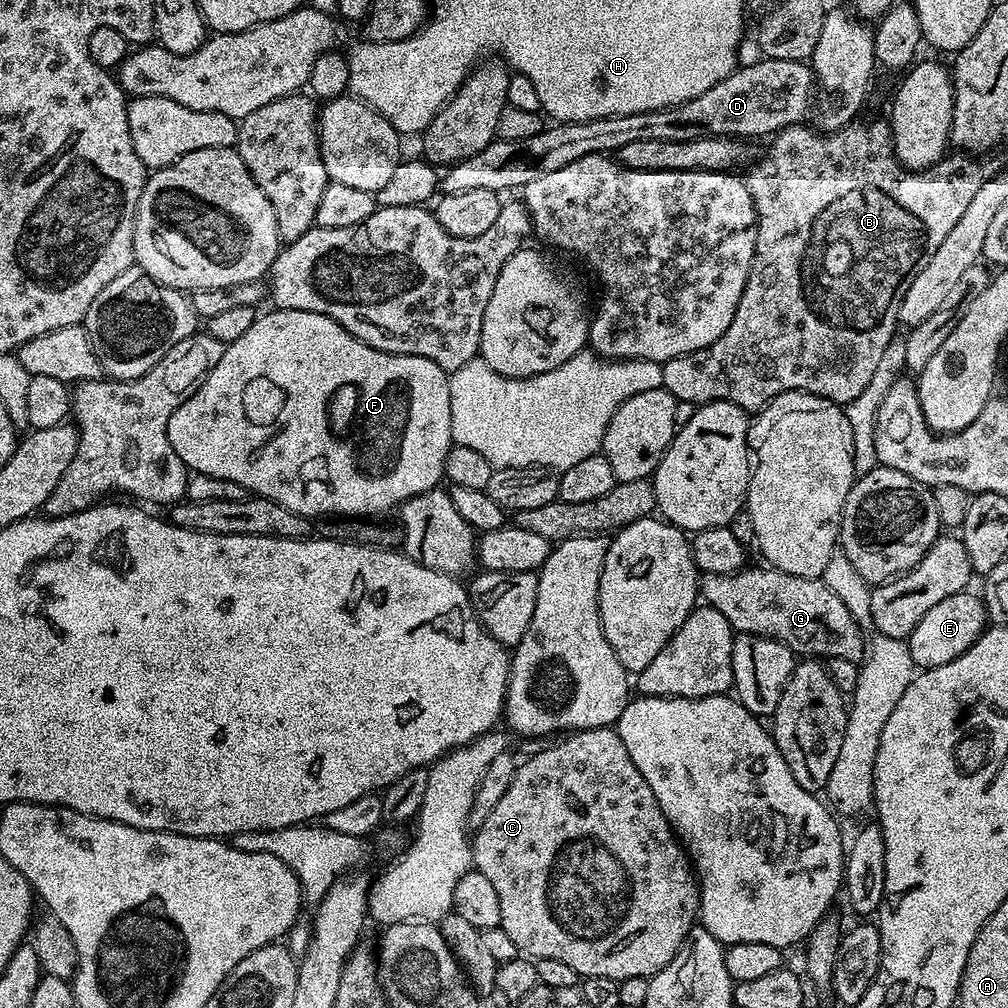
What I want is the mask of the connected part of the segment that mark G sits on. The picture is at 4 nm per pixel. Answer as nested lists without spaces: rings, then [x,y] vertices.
[[[745,566],[739,572],[730,574],[703,573],[698,580],[698,592],[707,607],[718,610],[733,630],[749,636],[768,636],[771,640],[781,640],[793,653],[804,658],[837,656],[840,660],[863,661],[866,655],[866,636],[860,633],[861,625],[846,610],[846,602],[825,586],[823,579],[791,576],[771,566],[751,568]]]

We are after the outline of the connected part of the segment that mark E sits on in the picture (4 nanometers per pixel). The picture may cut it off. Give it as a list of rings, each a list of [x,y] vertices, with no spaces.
[[[965,590],[958,594],[950,594],[938,602],[922,617],[922,622],[914,626],[914,630],[906,641],[910,654],[914,658],[917,669],[937,668],[963,652],[968,652],[970,646],[986,630],[989,623],[988,611],[984,609],[984,601],[972,590]]]

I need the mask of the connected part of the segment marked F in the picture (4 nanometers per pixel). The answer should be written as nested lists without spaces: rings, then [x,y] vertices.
[[[276,308],[257,315],[254,326],[242,334],[233,344],[227,345],[222,360],[210,370],[207,378],[188,400],[182,402],[169,420],[168,437],[178,458],[193,473],[210,478],[226,478],[226,482],[238,482],[254,496],[265,496],[268,500],[286,506],[309,518],[376,518],[379,512],[399,509],[404,501],[429,492],[444,480],[446,454],[452,447],[452,423],[450,422],[449,373],[445,372],[430,358],[417,356],[395,356],[382,350],[366,346],[354,334],[350,334],[334,318],[326,314],[314,314],[306,310]]]

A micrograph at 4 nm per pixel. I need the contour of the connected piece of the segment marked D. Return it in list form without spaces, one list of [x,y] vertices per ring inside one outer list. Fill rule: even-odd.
[[[760,58],[757,64],[748,64],[737,67],[729,76],[722,78],[722,82],[718,82],[714,86],[710,86],[710,90],[706,90],[706,94],[698,94],[698,98],[690,98],[681,104],[672,104],[669,108],[660,108],[658,110],[646,110],[638,114],[622,114],[621,116],[603,116],[597,120],[573,120],[571,122],[556,122],[551,126],[545,126],[538,134],[534,134],[534,138],[522,138],[521,140],[502,140],[496,138],[492,143],[488,144],[480,153],[466,157],[464,160],[459,160],[453,163],[440,177],[439,191],[443,195],[458,194],[462,190],[494,190],[495,192],[504,194],[507,193],[507,188],[516,188],[522,190],[530,182],[534,182],[534,178],[542,178],[542,174],[554,174],[554,170],[562,170],[562,166],[570,166],[570,162],[578,162],[578,158],[586,158],[587,156],[598,156],[601,154],[616,154],[619,153],[622,146],[628,145],[629,142],[653,141],[653,142],[686,142],[687,140],[697,140],[699,136],[730,136],[733,138],[749,138],[748,136],[765,136],[771,137],[777,132],[781,132],[783,128],[788,128],[792,124],[799,124],[805,118],[804,111],[808,108],[808,95],[814,89],[814,77],[811,67],[802,60],[769,60]]]

